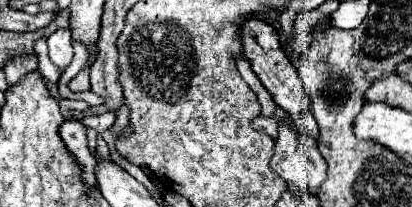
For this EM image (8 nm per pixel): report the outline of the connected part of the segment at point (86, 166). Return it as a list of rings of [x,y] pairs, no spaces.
[[[65,119],[59,127],[59,137],[63,139],[65,147],[73,153],[75,161],[81,167],[81,179],[89,187],[97,187],[97,177],[95,177],[95,157],[91,157],[91,151],[87,147],[87,137],[85,137],[85,125],[73,119]]]

